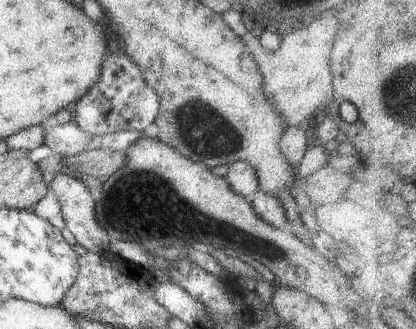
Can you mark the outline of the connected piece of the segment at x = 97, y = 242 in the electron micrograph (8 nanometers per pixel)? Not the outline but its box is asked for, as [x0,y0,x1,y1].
[49,172,110,254]

